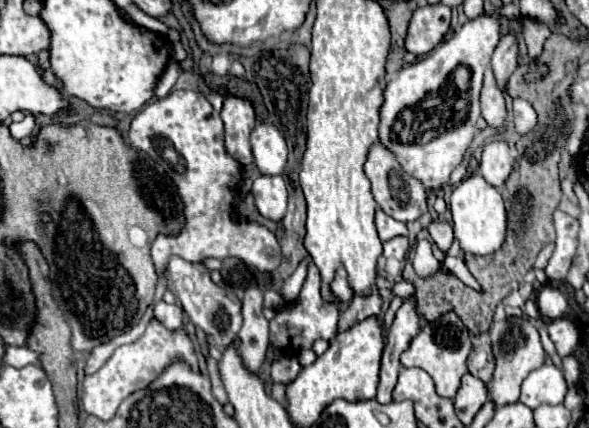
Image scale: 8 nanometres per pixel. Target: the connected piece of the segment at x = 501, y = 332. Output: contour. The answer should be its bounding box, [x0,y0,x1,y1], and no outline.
[488,318,546,406]

